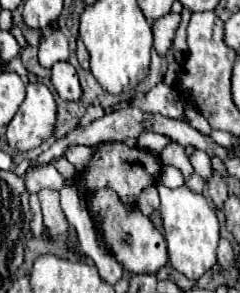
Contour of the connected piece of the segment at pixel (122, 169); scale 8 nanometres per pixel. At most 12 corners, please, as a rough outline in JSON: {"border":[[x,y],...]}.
{"border":[[109,141],[75,179],[81,197],[111,189],[131,209],[159,181],[159,155]]}

